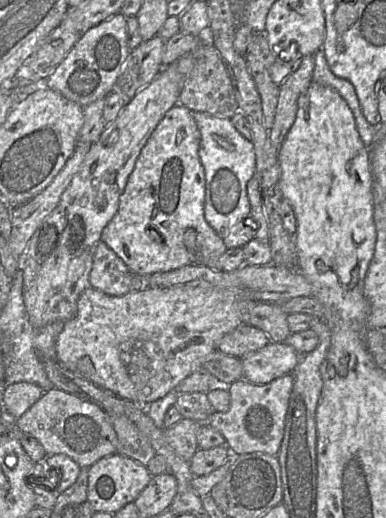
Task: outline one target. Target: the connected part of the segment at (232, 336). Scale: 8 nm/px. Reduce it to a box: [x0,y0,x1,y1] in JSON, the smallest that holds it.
[218,324,269,358]

